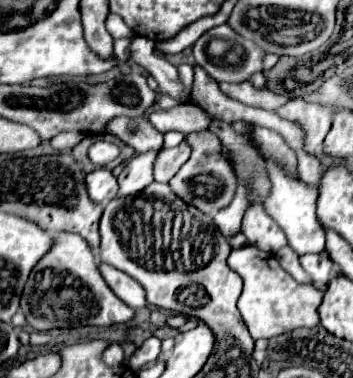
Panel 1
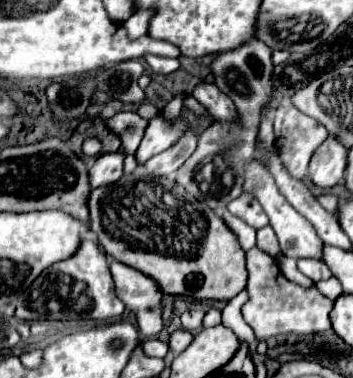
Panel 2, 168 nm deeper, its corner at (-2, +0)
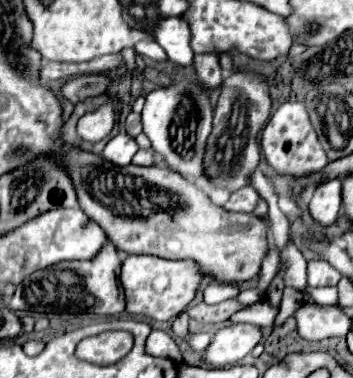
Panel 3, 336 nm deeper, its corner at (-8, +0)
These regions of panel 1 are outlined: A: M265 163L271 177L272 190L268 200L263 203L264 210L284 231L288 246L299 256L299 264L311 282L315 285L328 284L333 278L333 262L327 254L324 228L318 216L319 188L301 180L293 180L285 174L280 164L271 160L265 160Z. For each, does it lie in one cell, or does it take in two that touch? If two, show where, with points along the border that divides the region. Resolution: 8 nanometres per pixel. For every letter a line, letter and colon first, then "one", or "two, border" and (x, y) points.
A: two, border (326, 253), (305, 253), (299, 256)

